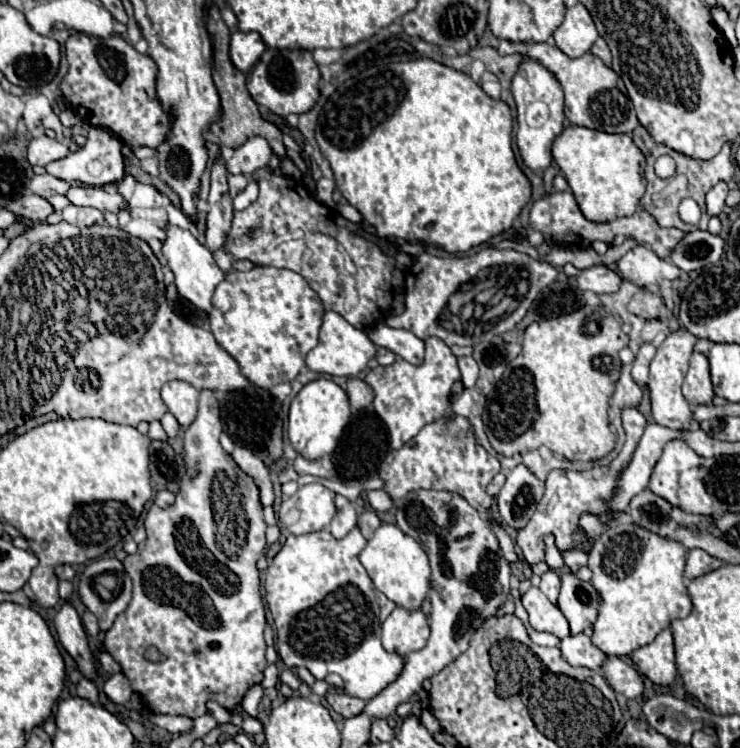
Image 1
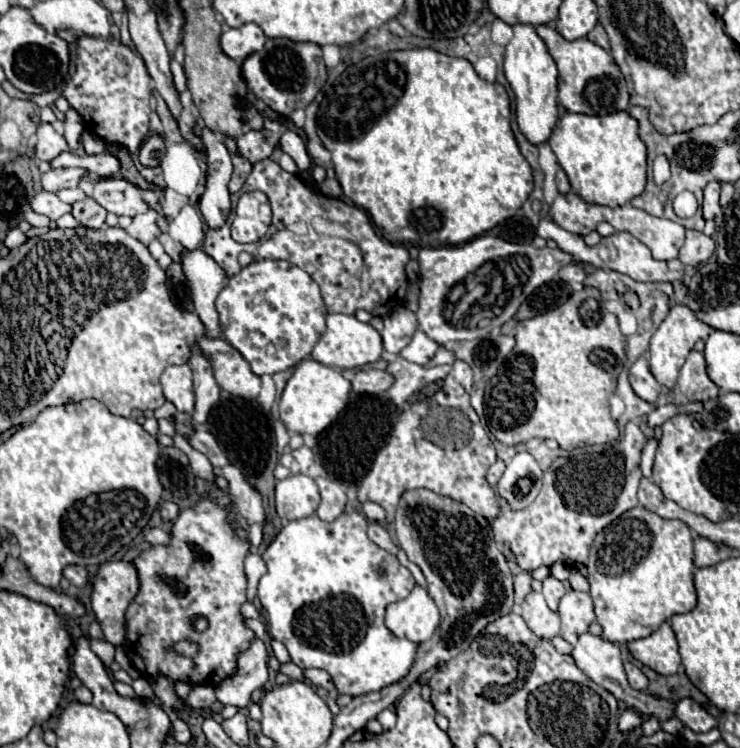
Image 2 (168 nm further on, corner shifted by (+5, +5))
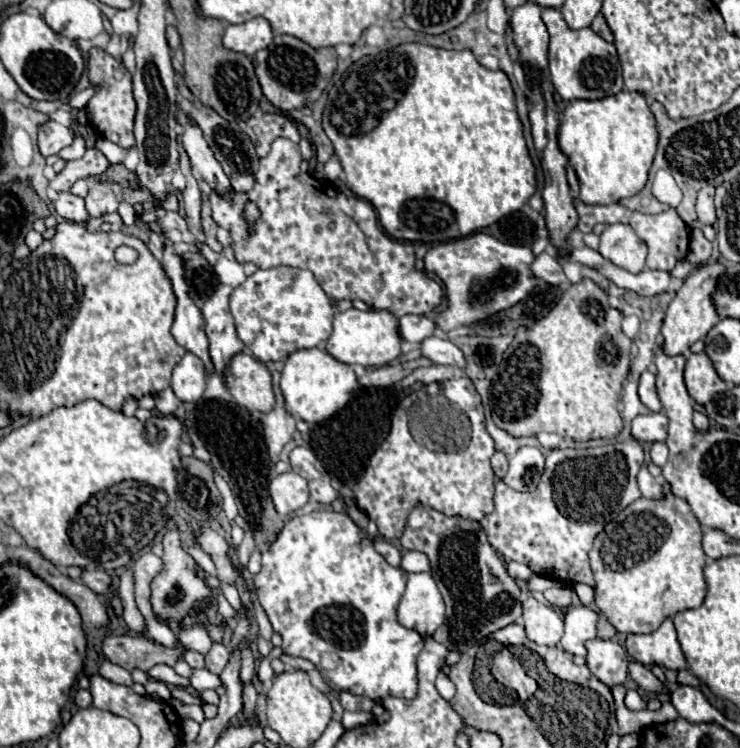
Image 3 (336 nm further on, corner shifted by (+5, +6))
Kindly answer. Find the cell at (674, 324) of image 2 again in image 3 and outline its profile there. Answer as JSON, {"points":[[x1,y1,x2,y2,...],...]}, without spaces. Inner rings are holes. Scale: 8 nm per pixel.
{"points":[[720,263,716,265,706,265,706,267,700,267,698,271,694,271,686,281,684,285,680,287,680,291,676,293,676,297,672,299,668,311,666,311,666,317,664,317,664,323,662,323,662,329,660,329,660,335,662,335,662,351,668,355,668,357,676,357,676,355,686,355,690,351,690,345,696,343,698,339,706,337,706,333,718,323,718,313,712,305,712,289,716,285,716,277,724,271,724,267]]}

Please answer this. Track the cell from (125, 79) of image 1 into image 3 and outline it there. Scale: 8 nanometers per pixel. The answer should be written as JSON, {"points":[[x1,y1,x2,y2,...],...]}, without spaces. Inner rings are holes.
{"points":[[90,49,88,53,88,79,90,87,96,87,96,95,86,105,86,115,94,129,108,141,120,145,122,149,134,149,134,117,136,117,136,101,132,93,132,73,124,67,122,61,108,55,104,49]]}

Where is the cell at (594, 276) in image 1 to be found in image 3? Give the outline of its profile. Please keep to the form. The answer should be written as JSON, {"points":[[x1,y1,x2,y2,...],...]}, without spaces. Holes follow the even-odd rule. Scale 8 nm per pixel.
{"points":[[544,251,536,257,536,261,532,263,532,273,536,273,536,277,540,277,542,281,552,283,552,285,566,281,566,275,562,271,560,261,550,251]]}

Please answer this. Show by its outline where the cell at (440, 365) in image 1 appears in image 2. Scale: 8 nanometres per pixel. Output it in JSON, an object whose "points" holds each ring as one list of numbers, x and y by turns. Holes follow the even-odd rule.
{"points":[[398,358,394,362,388,364,386,372,390,372,396,382,394,386,388,390,390,394,390,400,400,408,404,410,408,406,408,398,412,394,416,394,418,390,422,390,426,384,430,382,436,382,436,380,444,380,448,376,448,372,452,370,452,366,444,364,444,366,434,366,434,368,424,368,424,366,418,366,414,362,408,362,404,358]]}

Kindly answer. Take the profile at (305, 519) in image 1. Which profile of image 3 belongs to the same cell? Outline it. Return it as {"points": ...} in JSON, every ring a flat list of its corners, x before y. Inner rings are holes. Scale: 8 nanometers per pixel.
{"points":[[294,471,276,475,270,481,270,495,276,505,276,511,284,517,308,503,308,481]]}

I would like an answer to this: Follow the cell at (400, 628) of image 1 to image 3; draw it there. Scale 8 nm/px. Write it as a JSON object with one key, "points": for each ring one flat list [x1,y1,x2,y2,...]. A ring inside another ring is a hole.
{"points":[[410,573,396,609,398,623,430,637,444,621,444,601,430,573]]}

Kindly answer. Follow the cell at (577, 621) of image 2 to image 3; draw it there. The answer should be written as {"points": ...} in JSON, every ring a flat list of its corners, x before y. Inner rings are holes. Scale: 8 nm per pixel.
{"points":[[582,603,570,605,564,617,564,623,566,623,566,631,562,637,564,651,574,655,584,655,584,641,596,637,598,617,600,615,596,611,592,611]]}

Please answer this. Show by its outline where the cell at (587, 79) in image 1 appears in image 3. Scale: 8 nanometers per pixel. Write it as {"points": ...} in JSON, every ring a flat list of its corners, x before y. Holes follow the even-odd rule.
{"points":[[544,9,542,21,550,33,550,55,548,55,550,79,554,89,560,93,564,101,574,101,574,99,596,101,622,91,624,87,622,69,616,55,616,47,612,43,606,43,590,27,578,29,578,31,568,29,558,9],[592,65,594,65,594,71,592,71]]}

